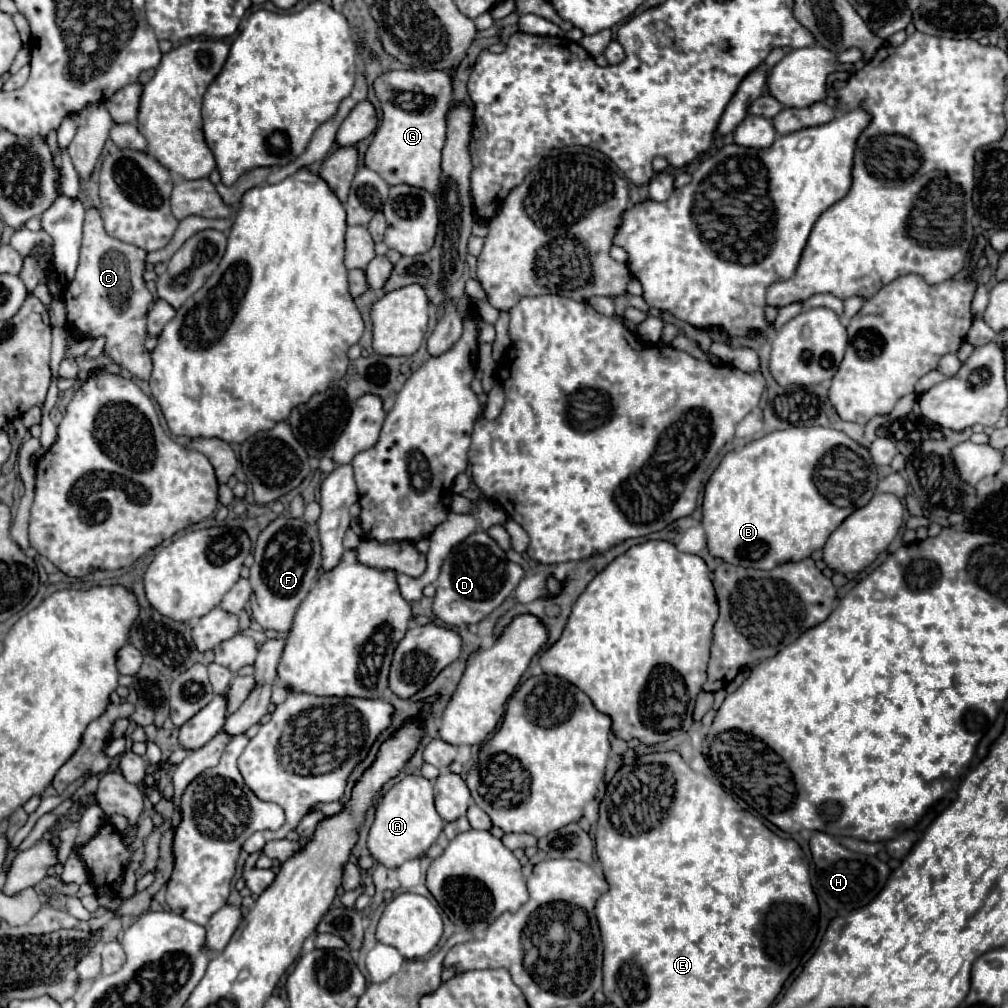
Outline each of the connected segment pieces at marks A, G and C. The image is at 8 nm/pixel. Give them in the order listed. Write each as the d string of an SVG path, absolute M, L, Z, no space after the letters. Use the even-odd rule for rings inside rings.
M406 775L402 781L392 785L376 805L376 819L370 827L368 849L372 857L384 867L400 867L404 861L424 855L430 845L442 833L444 821L434 809L432 783L420 775Z
M386 71L374 81L382 105L382 123L364 155L364 165L388 183L408 183L430 193L438 187L440 157L446 141L446 113L452 101L452 79L442 71Z
M88 209L84 219L84 239L76 277L64 289L68 323L82 331L84 337L104 335L106 353L118 365L124 365L132 375L140 379L148 379L152 371L150 353L144 349L146 311L152 301L152 295L148 295L148 289L144 287L142 279L144 257L144 249L110 237L102 227L98 211Z

